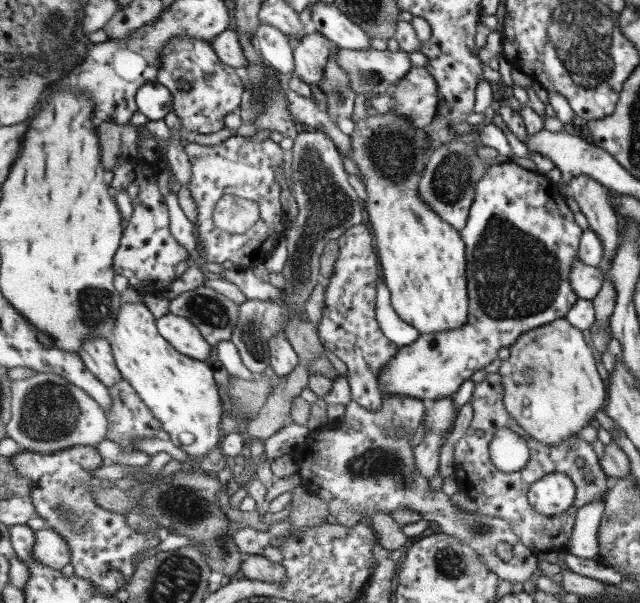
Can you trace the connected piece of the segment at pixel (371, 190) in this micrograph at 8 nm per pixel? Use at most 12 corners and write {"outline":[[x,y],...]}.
{"outline":[[353,118],[351,161],[396,312],[470,322],[461,231],[422,197],[429,128]]}

